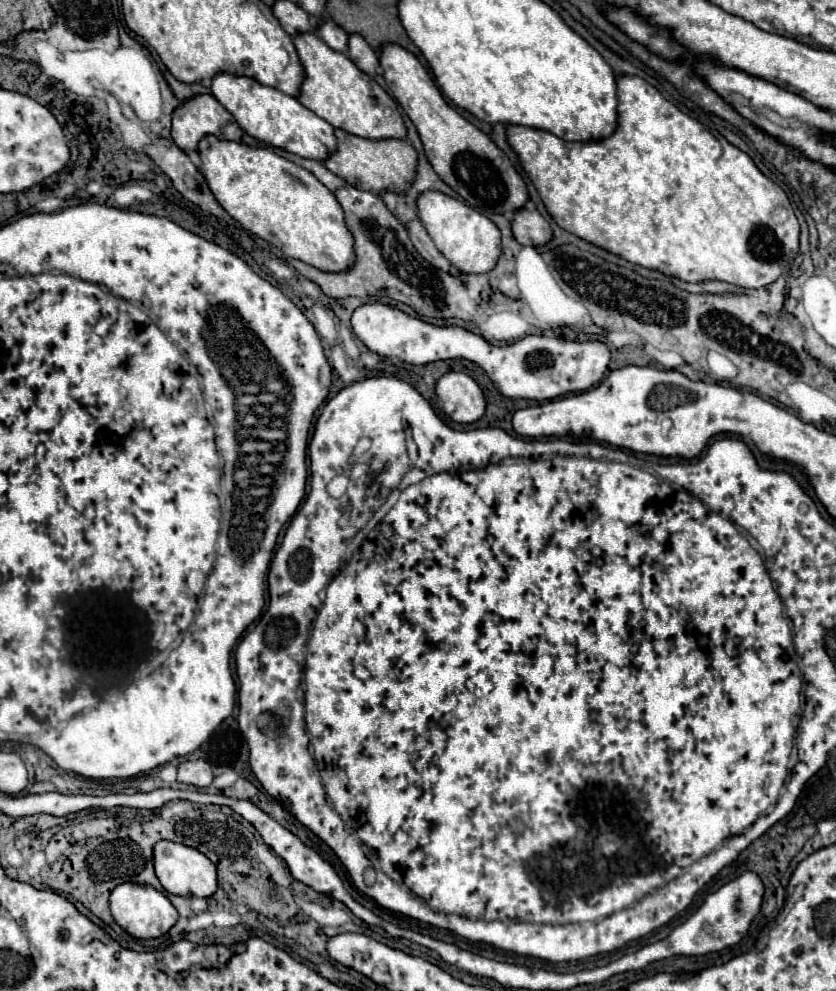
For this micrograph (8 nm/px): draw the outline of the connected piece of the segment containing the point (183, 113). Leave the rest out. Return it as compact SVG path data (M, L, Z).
M196 96L192 100L186 100L184 104L180 104L176 110L174 110L174 116L172 116L172 138L176 142L176 146L180 150L198 150L198 142L206 136L206 134L212 134L216 136L218 140L234 140L234 142L242 142L242 130L238 128L238 124L234 122L232 114L226 112L220 102L214 98L214 96Z

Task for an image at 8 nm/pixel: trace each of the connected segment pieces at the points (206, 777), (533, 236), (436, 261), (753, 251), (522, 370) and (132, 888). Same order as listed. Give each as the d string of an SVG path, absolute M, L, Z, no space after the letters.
M186 760L178 766L178 782L208 788L212 784L212 770L204 760Z
M528 208L514 212L512 232L522 246L544 246L552 240L550 224L536 210Z
M412 220L410 224L406 224L408 232L410 232L410 240L414 244L414 248L420 252L420 256L430 262L434 268L446 272L446 274L458 274L458 270L438 252L438 248L434 246L434 242L430 240L428 232L424 230L424 226L420 224L420 220Z
M618 76L616 82L618 82L618 128L606 140L564 142L544 130L534 130L534 128L526 128L526 126L508 126L508 142L514 148L514 152L520 156L520 162L522 162L526 174L538 188L538 194L540 194L542 202L546 204L548 212L552 214L552 218L556 220L556 224L560 228L564 228L566 232L570 232L598 248L604 248L632 264L638 264L648 270L660 270L668 276L676 276L682 282L720 280L720 282L728 282L728 284L734 284L740 288L764 288L764 286L776 282L782 274L786 274L792 268L794 258L800 250L800 222L798 222L784 190L778 184L774 184L770 178L766 178L756 168L756 164L752 162L752 158L748 154L744 154L742 150L732 146L718 132L708 132L698 120L680 112L672 102L668 102L646 80L642 80L638 76Z
M380 302L364 304L354 310L352 332L356 334L356 338L360 338L364 342L364 346L368 350L372 350L380 356L396 356L408 364L428 364L428 362L448 360L448 358L466 358L466 360L478 364L486 374L490 374L490 382L494 384L494 388L502 396L512 398L512 400L524 398L524 400L544 402L544 400L554 400L568 392L584 392L604 378L604 374L608 370L608 362L610 362L610 350L602 342L570 342L570 340L548 338L548 336L526 336L508 346L492 346L482 336L476 336L458 326L438 328L438 326L426 324L418 318L410 318L404 312L400 312L388 304L380 304Z
M120 884L110 894L110 912L118 926L122 926L134 938L160 938L164 936L178 920L176 908L170 900L152 886L146 884Z

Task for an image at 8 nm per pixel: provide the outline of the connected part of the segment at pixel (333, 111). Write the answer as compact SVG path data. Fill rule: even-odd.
M304 32L294 38L300 62L306 72L306 80L300 88L300 102L312 110L316 116L324 118L334 128L340 128L348 134L368 138L368 140L406 140L406 126L398 112L396 102L386 94L382 86L376 84L374 78L360 72L356 64L328 48L316 34Z

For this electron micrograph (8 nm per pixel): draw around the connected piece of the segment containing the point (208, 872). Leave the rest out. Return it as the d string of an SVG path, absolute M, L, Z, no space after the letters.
M158 842L154 846L154 868L160 884L166 892L176 896L194 896L194 898L210 898L216 888L216 866L198 850L192 850L190 846L176 844L176 842Z

